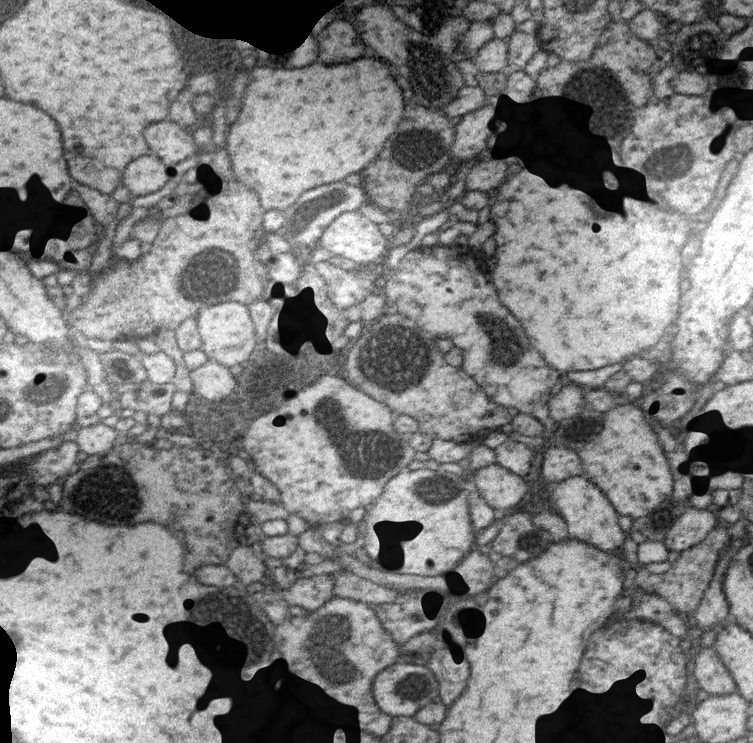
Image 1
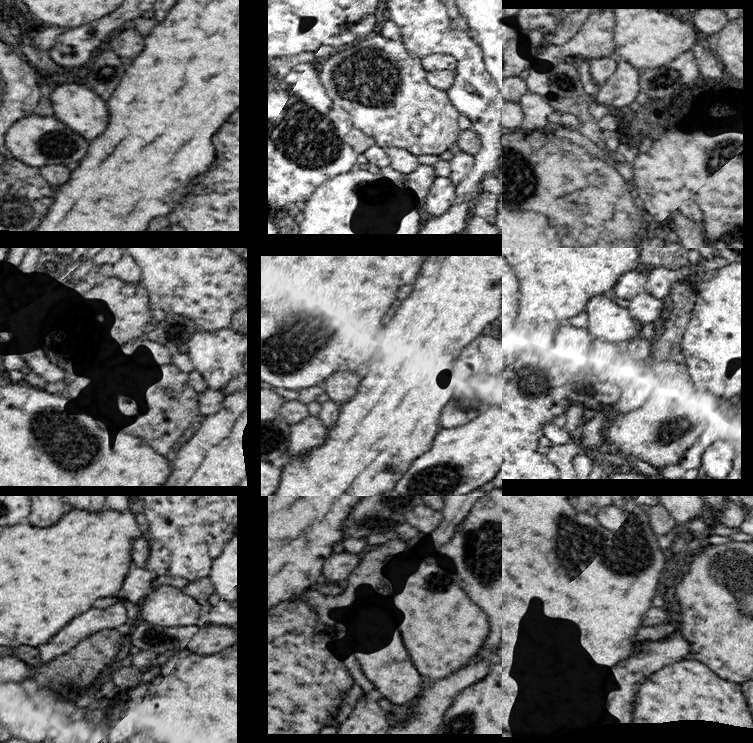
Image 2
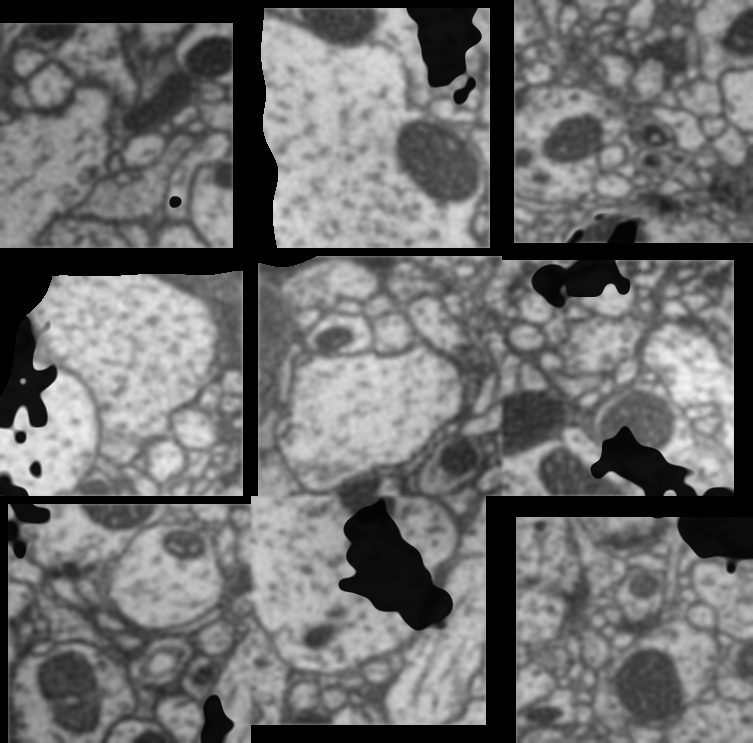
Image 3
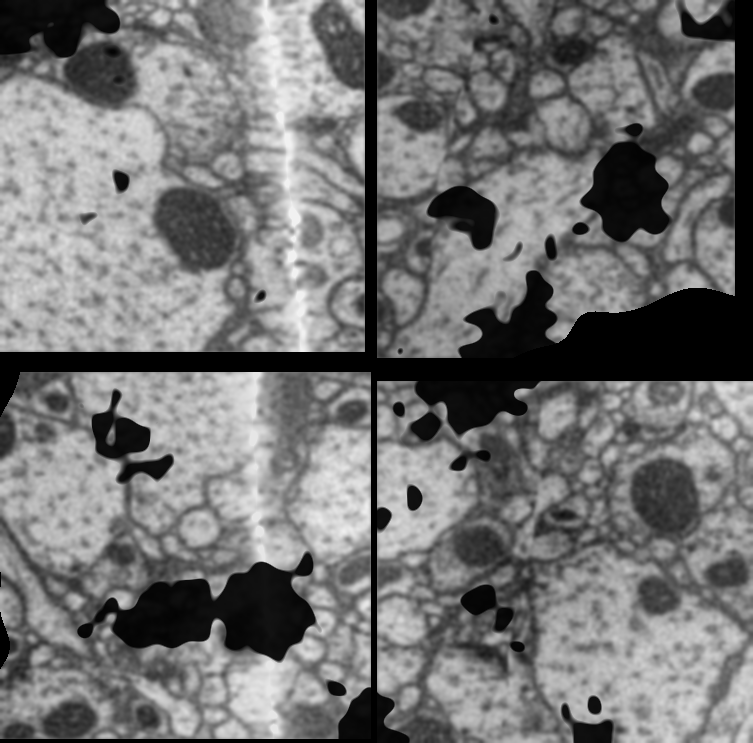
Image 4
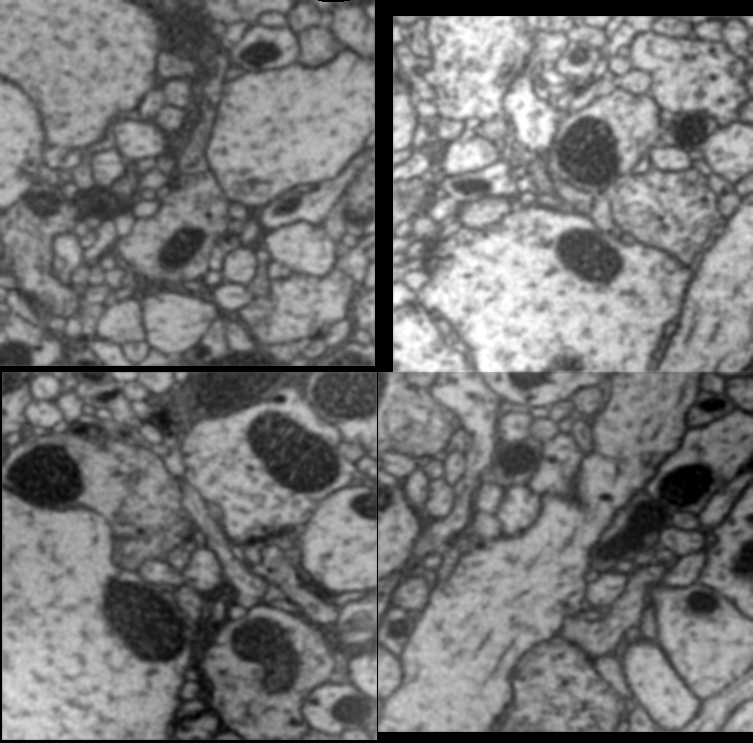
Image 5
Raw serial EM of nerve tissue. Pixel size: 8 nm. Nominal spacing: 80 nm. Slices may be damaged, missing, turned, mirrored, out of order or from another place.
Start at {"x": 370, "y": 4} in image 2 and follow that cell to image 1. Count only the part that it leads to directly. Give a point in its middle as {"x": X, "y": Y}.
{"x": 346, "y": 289}

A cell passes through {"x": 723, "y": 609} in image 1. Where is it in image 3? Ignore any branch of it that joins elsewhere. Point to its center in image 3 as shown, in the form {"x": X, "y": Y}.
{"x": 218, "y": 144}

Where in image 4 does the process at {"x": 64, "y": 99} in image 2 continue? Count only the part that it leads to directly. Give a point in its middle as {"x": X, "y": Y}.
{"x": 405, "y": 291}

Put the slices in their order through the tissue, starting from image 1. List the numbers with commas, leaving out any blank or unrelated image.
1, 4, 3, 5, 2

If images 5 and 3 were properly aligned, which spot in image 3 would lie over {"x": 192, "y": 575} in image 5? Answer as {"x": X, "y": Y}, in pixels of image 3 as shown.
{"x": 484, "y": 111}

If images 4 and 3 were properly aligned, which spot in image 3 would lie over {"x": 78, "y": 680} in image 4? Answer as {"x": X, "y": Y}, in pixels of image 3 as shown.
{"x": 577, "y": 101}

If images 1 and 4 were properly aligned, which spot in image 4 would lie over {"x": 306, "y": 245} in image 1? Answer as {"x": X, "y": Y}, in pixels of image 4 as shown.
{"x": 345, "y": 608}

